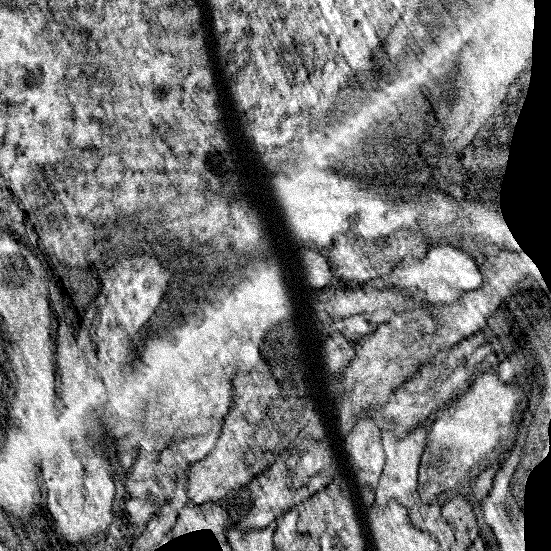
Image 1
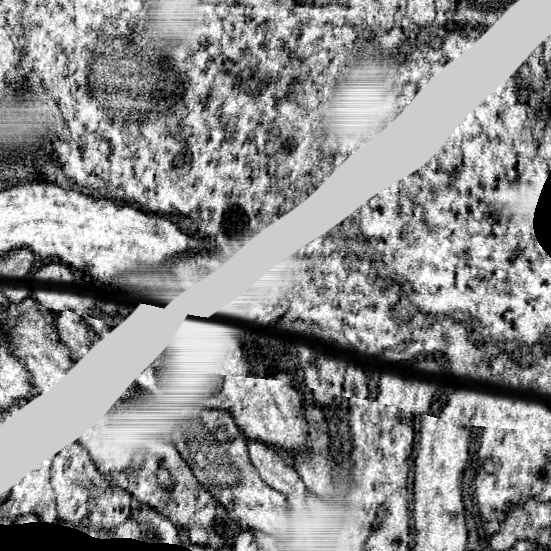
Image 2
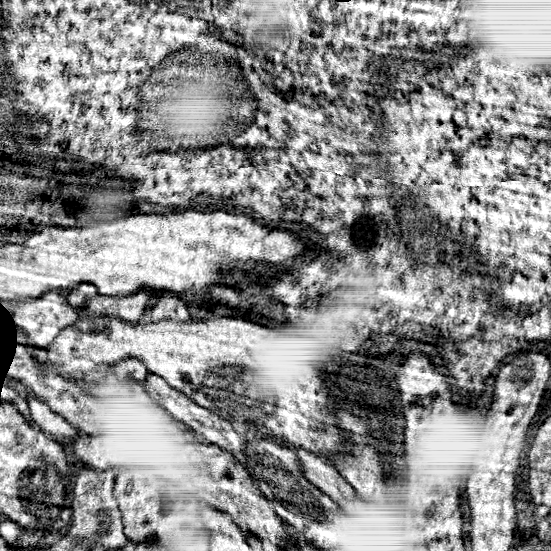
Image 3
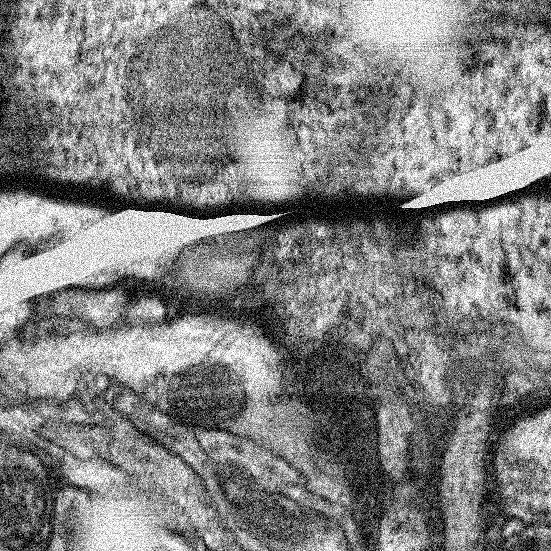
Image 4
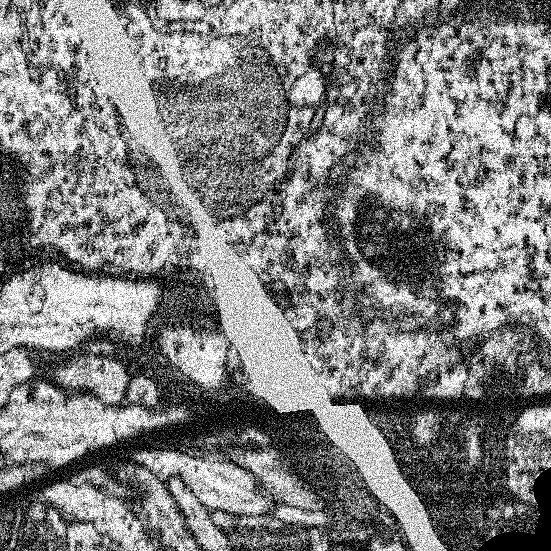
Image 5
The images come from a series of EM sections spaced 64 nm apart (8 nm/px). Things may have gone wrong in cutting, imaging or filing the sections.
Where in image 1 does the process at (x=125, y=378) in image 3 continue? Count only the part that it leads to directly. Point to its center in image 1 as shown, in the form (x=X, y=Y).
(x=352, y=327)

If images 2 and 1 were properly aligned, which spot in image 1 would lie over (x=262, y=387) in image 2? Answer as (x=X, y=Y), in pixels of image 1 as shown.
(x=209, y=361)

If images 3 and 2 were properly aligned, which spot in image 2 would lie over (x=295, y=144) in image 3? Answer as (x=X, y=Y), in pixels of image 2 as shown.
(x=228, y=130)

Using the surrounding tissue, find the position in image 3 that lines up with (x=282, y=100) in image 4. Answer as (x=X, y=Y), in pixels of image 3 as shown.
(x=278, y=100)

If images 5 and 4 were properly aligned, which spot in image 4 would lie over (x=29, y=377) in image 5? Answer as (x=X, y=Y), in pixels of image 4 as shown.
(x=19, y=321)

